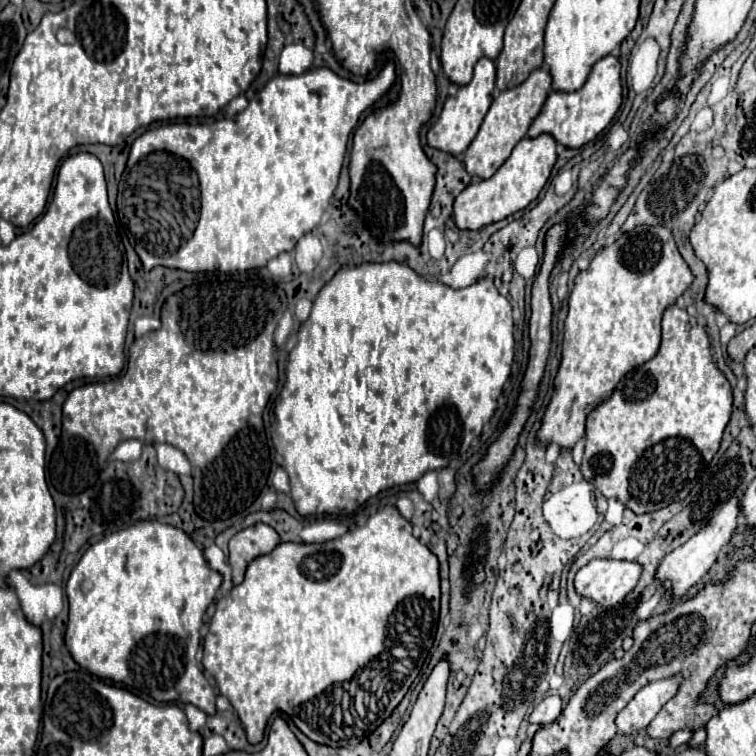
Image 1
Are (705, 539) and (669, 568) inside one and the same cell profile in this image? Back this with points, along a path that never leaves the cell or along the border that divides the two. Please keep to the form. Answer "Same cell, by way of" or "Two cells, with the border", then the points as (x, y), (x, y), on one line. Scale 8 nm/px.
Same cell, by way of (690, 560)

